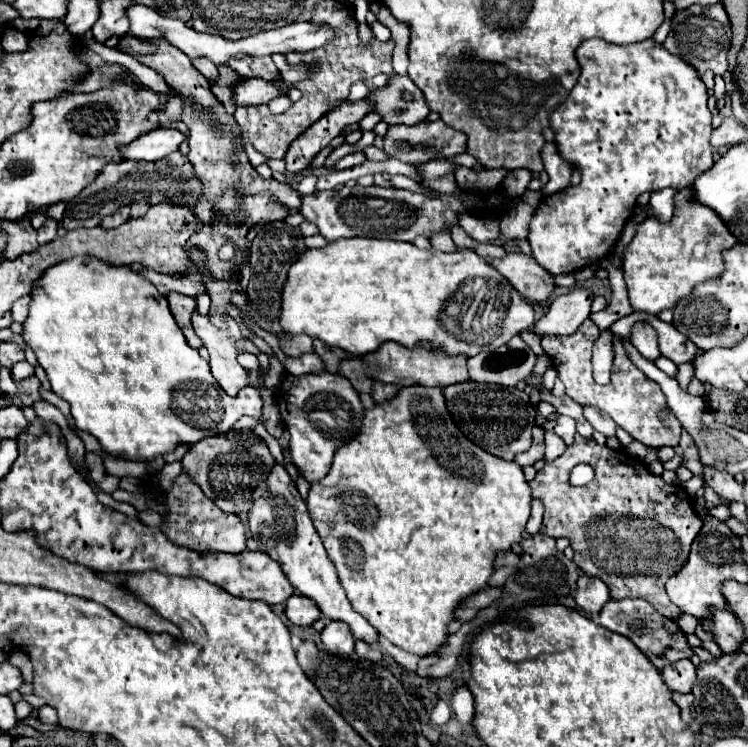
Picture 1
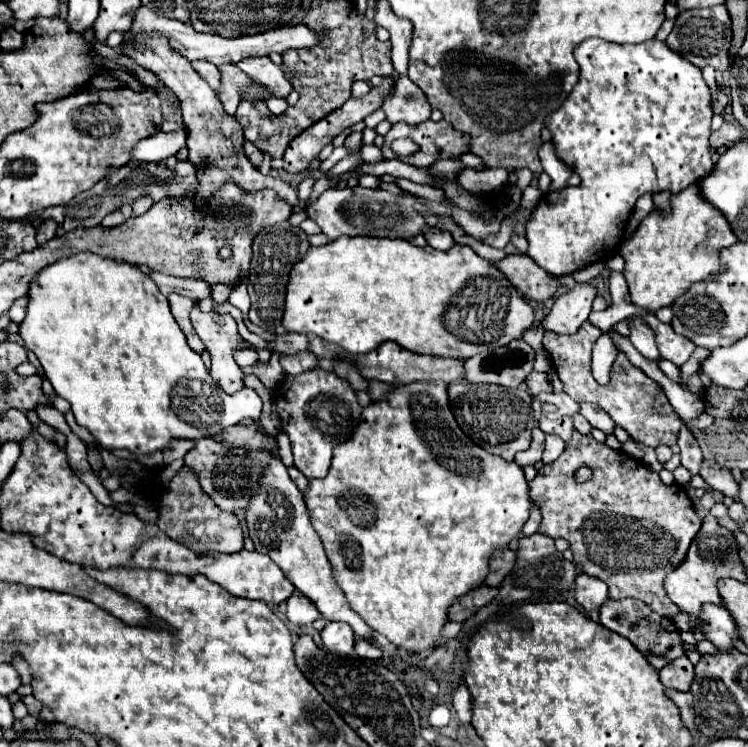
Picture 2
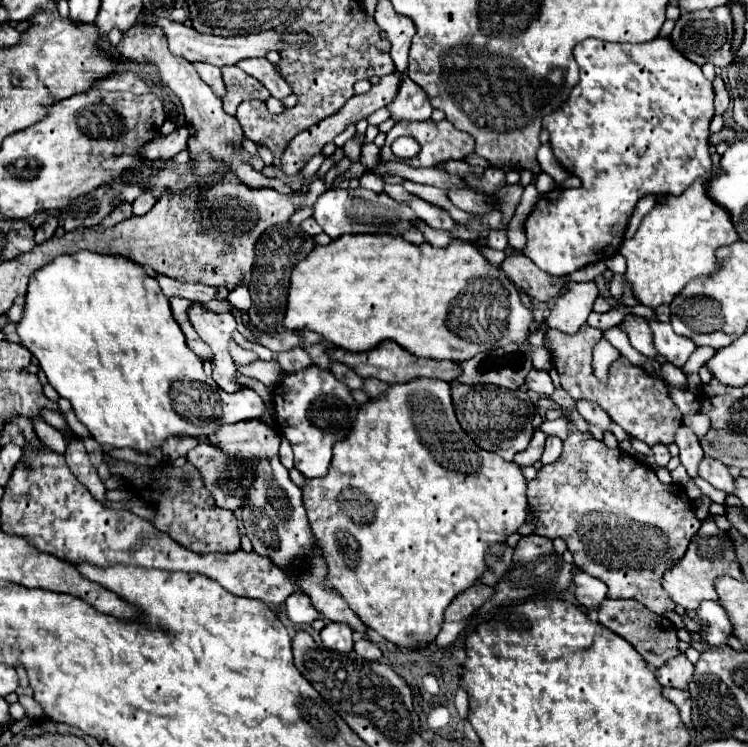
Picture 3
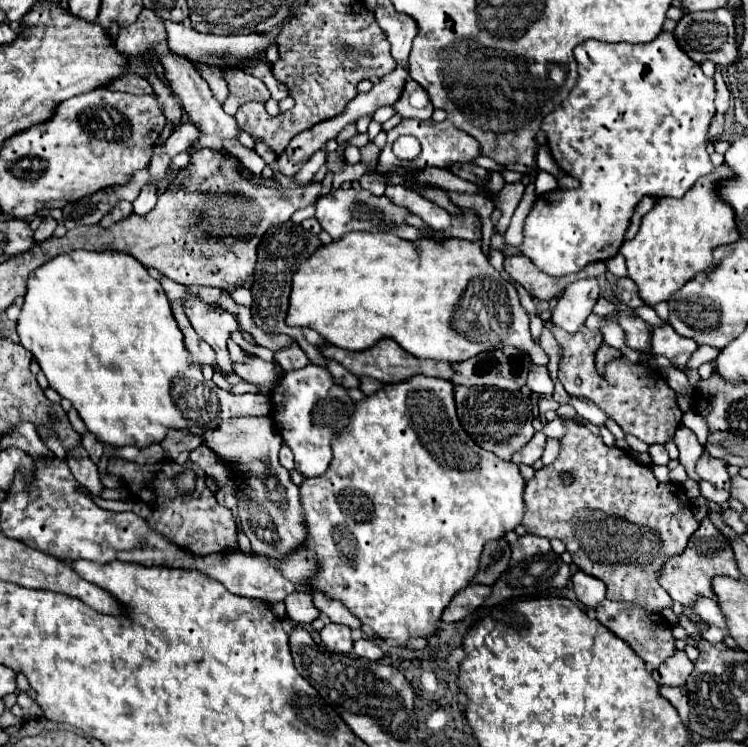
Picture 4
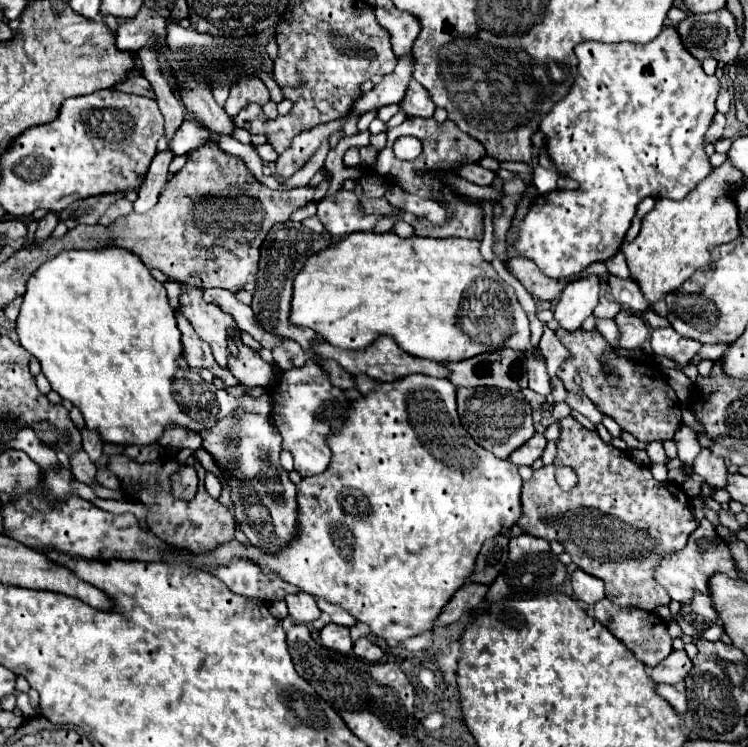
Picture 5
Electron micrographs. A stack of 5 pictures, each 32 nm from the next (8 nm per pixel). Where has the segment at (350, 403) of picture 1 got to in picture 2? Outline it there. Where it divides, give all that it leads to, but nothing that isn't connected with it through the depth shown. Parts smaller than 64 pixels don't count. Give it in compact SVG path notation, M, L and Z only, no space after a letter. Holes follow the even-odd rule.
M316 368L300 376L286 376L276 388L276 408L282 420L282 430L290 436L294 466L308 478L324 478L332 462L332 450L352 438L360 424L362 406L358 404L352 386L334 372Z

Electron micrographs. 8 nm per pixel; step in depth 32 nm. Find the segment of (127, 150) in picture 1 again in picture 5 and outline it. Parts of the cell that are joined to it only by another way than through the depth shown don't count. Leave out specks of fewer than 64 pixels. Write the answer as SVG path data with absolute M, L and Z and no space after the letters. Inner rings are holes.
M186 120L174 134L174 138L168 142L168 150L178 156L178 154L188 154L194 148L202 146L204 136L208 136L208 132L204 132L204 128L200 128L200 124L194 124L194 120Z

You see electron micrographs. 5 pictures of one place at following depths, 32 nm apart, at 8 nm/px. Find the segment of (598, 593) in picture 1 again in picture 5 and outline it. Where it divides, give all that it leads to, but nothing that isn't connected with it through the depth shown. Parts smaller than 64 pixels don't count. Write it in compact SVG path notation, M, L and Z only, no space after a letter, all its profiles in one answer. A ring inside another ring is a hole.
M576 570L572 574L572 588L578 600L588 606L594 606L598 600L604 598L604 582L596 580L596 576L588 576L586 572Z

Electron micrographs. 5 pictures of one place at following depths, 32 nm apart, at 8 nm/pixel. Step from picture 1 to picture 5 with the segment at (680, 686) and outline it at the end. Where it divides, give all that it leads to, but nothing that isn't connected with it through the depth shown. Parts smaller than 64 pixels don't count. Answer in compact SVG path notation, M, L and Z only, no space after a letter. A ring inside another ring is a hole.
M674 650L664 664L658 664L650 670L650 676L658 684L680 684L692 670L692 660L686 656L684 650Z

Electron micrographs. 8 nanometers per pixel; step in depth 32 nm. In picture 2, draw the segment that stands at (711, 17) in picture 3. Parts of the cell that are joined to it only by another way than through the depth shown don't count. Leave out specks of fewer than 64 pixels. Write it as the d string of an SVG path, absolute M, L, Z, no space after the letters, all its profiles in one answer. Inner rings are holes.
M712 6L712 8L694 8L694 10L684 10L676 16L674 28L666 40L668 48L700 70L706 66L712 66L716 72L724 72L728 68L728 48L732 40L732 30L730 30L730 16L726 12L726 6Z

